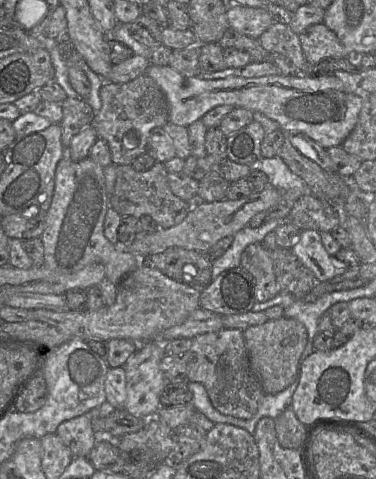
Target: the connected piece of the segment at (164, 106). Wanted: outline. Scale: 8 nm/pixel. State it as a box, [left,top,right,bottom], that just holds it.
[92,73,169,165]

